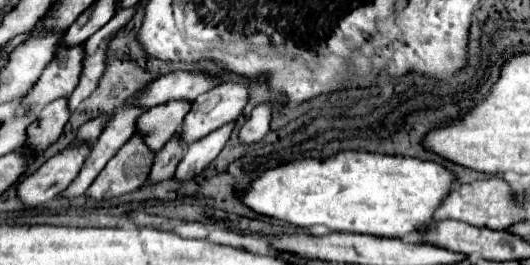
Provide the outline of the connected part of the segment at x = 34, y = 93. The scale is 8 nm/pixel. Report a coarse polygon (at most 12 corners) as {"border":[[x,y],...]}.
{"border":[[63,48],[25,96],[43,108],[71,96],[81,74],[83,48]]}

